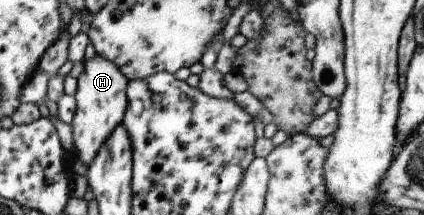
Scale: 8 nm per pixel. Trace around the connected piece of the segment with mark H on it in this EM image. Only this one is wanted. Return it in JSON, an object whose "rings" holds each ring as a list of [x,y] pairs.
{"rings":[[[97,54],[83,63],[84,70],[78,77],[78,91],[75,95],[78,111],[72,124],[72,133],[78,158],[89,169],[111,133],[124,123],[127,109],[130,107],[127,94],[130,80],[123,75],[117,64],[101,55]]]}

